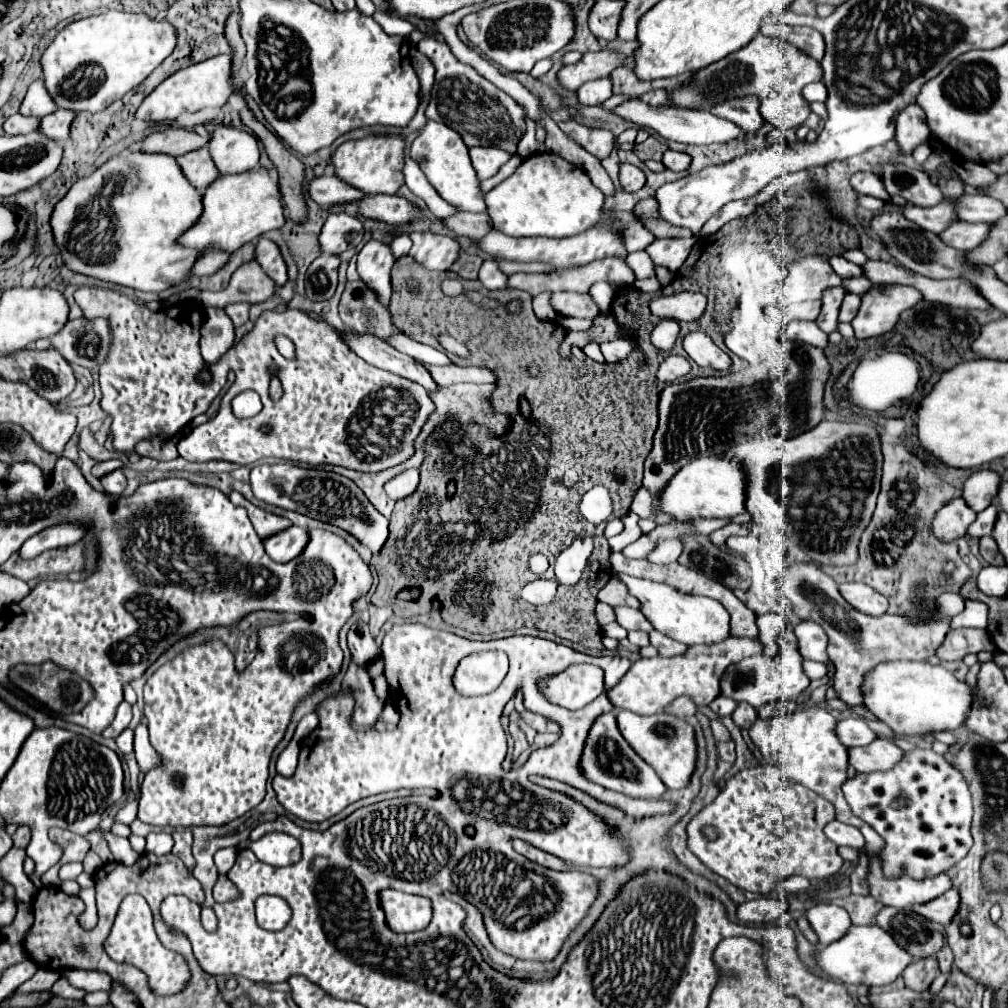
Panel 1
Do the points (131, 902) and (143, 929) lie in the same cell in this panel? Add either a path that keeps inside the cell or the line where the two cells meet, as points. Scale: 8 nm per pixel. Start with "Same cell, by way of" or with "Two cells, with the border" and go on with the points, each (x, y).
Same cell, by way of (137, 916)

